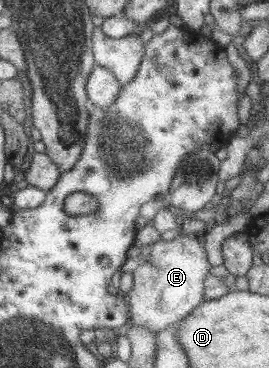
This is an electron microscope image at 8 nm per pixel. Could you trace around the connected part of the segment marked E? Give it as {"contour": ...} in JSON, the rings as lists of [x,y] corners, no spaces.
{"contour":[[[181,234],[170,241],[160,239],[150,245],[151,254],[133,272],[134,284],[125,294],[130,321],[128,326],[144,327],[159,333],[180,324],[197,306],[204,302],[205,280],[210,274],[202,235]]]}

